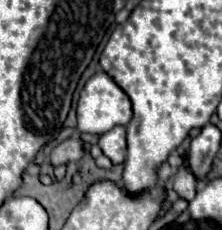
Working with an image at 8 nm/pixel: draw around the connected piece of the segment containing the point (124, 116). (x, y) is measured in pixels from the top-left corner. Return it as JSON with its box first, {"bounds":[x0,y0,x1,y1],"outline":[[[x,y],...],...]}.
{"bounds":[78,71,132,135],"outline":[[[98,71],[84,85],[78,99],[78,133],[102,135],[116,125],[126,127],[132,119],[132,103],[128,95],[108,77]]]}

